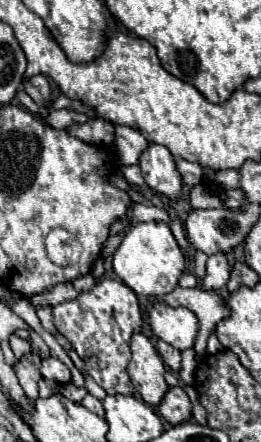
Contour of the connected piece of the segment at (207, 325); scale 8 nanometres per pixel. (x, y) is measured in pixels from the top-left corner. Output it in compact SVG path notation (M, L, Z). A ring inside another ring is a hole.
M176 286L172 294L164 296L164 302L168 302L168 306L184 306L196 314L200 330L194 350L196 355L202 357L206 354L208 336L216 330L216 324L230 316L230 308L226 306L226 300L214 290L202 290L200 286L190 290Z

